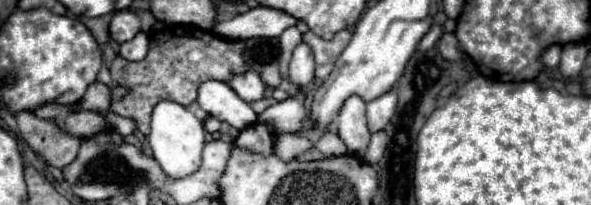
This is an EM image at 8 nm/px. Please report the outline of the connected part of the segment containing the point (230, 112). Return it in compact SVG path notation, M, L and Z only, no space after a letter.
M204 81L198 87L198 105L212 117L244 129L256 123L256 113L250 103L242 101L228 83L222 81Z

